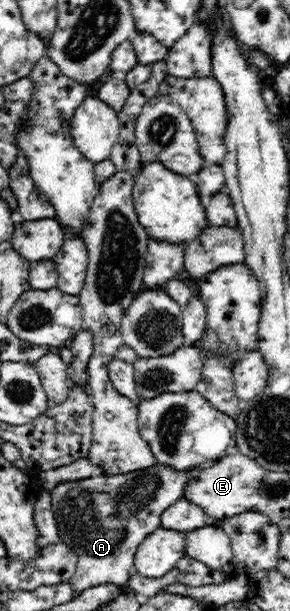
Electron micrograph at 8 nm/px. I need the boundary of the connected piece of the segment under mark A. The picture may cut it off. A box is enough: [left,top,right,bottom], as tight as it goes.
[51,462,195,594]

